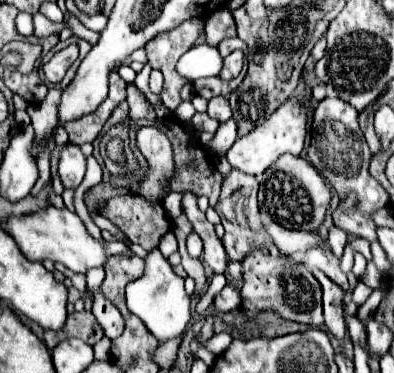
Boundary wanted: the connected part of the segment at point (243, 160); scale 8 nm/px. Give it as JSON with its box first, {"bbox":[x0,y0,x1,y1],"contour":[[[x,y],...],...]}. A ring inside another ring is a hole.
{"bbox":[226,98,308,176],"contour":[[[288,98],[262,126],[256,126],[252,134],[242,136],[234,142],[234,146],[226,152],[228,162],[232,168],[240,168],[242,172],[260,176],[266,168],[270,168],[282,154],[290,152],[294,156],[300,156],[306,140],[306,122],[308,122],[308,110],[302,100]]]}

